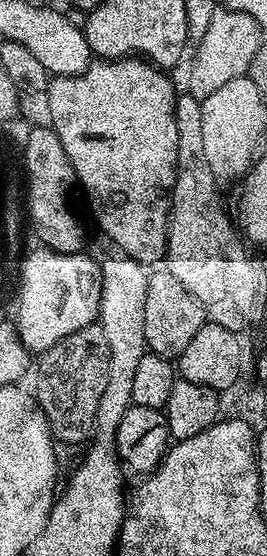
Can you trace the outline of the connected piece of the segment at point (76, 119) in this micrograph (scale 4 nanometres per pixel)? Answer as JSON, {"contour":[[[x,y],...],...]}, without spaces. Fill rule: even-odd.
{"contour":[[[124,57],[121,59],[109,59],[106,61],[92,61],[83,70],[83,74],[76,75],[74,79],[64,75],[52,78],[47,84],[45,98],[47,98],[47,115],[49,126],[55,130],[61,145],[65,145],[65,153],[75,170],[75,177],[78,186],[83,187],[87,194],[87,203],[91,206],[91,211],[95,214],[95,219],[99,222],[99,227],[120,247],[122,254],[129,259],[135,259],[138,263],[144,265],[155,265],[155,263],[164,258],[167,254],[167,234],[169,220],[169,203],[168,199],[174,185],[174,173],[177,169],[177,147],[179,146],[177,117],[175,116],[175,103],[177,90],[166,79],[164,72],[155,64],[147,62],[142,57]]]}

